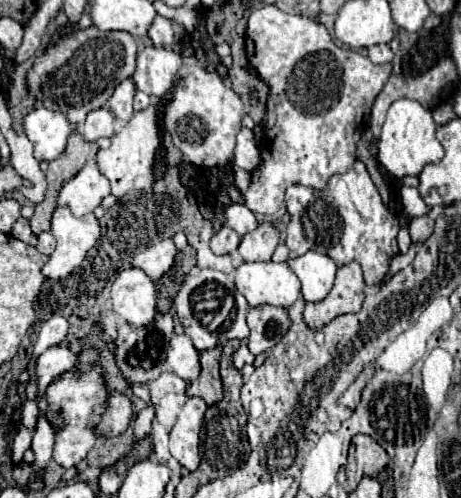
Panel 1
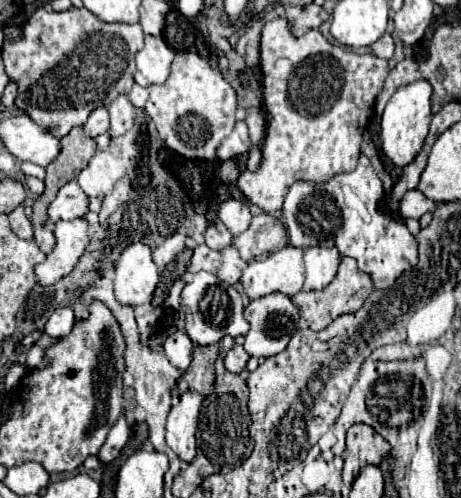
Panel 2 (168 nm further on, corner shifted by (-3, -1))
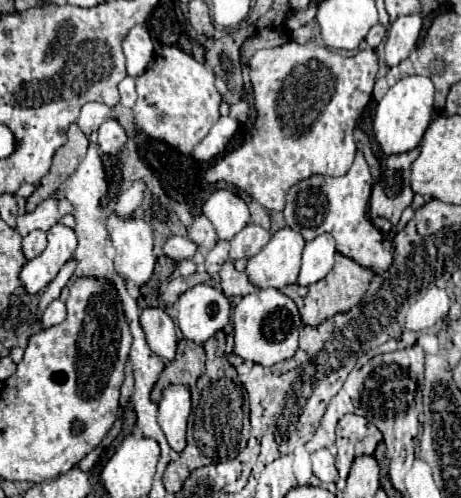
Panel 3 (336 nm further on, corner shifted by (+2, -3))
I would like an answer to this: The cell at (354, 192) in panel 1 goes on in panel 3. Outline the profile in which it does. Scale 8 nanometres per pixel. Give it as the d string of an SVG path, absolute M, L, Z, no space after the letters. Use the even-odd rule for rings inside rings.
M356 152L352 168L344 176L340 178L312 176L308 180L298 182L294 188L290 188L286 196L286 208L284 208L286 226L302 234L306 242L328 232L334 236L336 250L340 254L352 258L354 262L372 270L374 274L384 274L392 266L394 244L368 218L370 190L372 190L372 176L368 164L362 152Z

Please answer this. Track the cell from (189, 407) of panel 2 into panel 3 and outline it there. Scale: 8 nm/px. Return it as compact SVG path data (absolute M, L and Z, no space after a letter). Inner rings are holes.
M168 386L158 402L158 424L174 452L186 448L186 424L192 410L190 390L186 386Z

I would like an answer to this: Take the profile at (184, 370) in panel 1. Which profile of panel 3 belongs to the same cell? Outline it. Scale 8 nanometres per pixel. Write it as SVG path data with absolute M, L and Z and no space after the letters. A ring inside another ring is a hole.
M146 308L142 312L142 328L146 332L146 340L152 352L166 362L174 360L178 350L178 338L172 318L162 308Z

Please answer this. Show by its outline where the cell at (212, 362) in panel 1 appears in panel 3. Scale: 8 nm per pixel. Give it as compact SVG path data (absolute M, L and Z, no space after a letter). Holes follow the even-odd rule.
M180 340L178 354L170 364L166 364L164 374L168 376L170 384L182 384L194 388L198 378L206 370L204 362L206 362L206 354L200 344L194 344L190 340Z

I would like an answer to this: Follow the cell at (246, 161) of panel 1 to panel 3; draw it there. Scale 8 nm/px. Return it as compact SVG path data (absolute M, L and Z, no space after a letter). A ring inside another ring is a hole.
M226 116L226 118L220 118L214 128L208 132L208 136L198 144L198 148L194 150L194 158L198 158L200 162L210 162L214 160L220 152L226 150L226 146L236 138L240 130L240 124Z

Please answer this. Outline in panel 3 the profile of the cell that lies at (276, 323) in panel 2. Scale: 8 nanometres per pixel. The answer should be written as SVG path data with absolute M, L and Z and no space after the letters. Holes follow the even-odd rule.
M276 288L256 290L244 296L234 308L232 324L234 324L234 342L236 342L234 354L262 366L274 366L294 356L298 348L298 332L304 326L296 304Z

